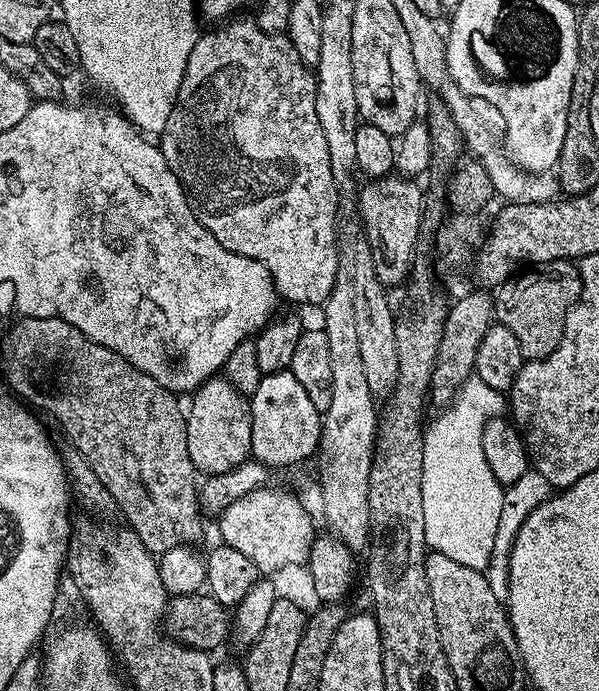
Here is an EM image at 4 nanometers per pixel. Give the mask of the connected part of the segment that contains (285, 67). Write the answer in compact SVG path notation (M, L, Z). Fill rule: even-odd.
M232 18L221 23L213 32L205 31L194 46L186 62L185 76L177 92L177 102L170 111L170 118L164 132L159 133L158 147L166 158L170 170L184 188L192 213L202 222L202 226L226 250L257 260L266 266L276 285L277 293L296 304L323 305L324 299L336 284L336 196L338 189L330 170L330 150L326 150L326 137L322 134L322 122L318 122L316 109L316 81L309 65L303 64L288 41L287 35L272 35L259 28L255 19Z

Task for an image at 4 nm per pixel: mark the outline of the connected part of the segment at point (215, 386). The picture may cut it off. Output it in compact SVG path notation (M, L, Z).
M213 378L191 393L192 405L187 405L186 446L190 462L197 473L205 477L226 474L245 464L252 454L252 406L244 396L223 378Z

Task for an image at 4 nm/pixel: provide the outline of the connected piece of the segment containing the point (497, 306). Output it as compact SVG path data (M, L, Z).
M551 260L521 271L494 292L494 316L518 338L525 361L544 360L562 342L566 314L578 302L582 282L579 267L571 260Z

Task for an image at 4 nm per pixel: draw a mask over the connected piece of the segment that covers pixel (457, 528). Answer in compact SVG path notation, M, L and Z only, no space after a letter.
M469 378L441 412L424 434L422 518L426 518L426 542L431 551L484 572L494 550L494 534L498 534L504 488L486 463L482 434L488 420L505 415L506 396L486 382Z

